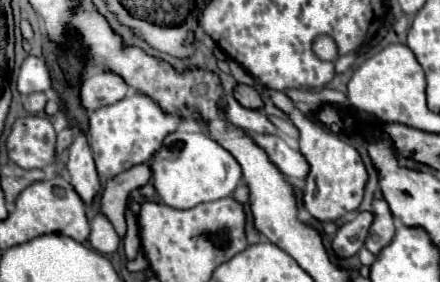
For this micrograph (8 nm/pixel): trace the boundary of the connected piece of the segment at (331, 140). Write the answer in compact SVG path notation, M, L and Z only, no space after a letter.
M263 89L263 95L267 95L279 109L289 113L289 119L301 133L301 153L309 163L309 175L305 177L303 205L311 213L311 217L325 223L325 221L339 221L345 215L343 209L355 211L363 199L363 187L367 183L365 165L363 165L359 153L355 151L355 147L351 147L349 143L341 141L335 135L325 133L321 129L321 125L317 121L309 119L307 115L303 115L285 93Z

